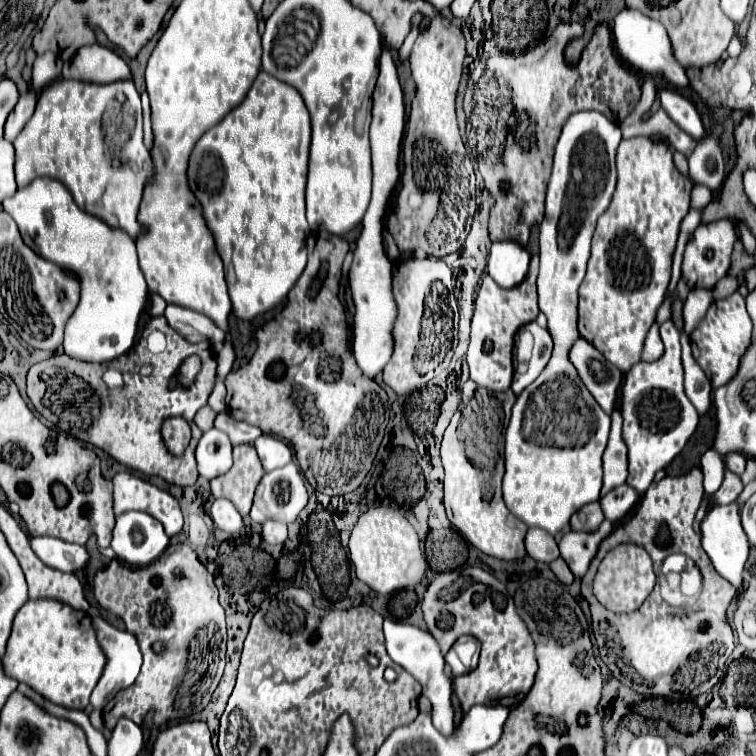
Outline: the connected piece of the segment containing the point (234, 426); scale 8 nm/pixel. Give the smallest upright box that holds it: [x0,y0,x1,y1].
[215,415,261,445]

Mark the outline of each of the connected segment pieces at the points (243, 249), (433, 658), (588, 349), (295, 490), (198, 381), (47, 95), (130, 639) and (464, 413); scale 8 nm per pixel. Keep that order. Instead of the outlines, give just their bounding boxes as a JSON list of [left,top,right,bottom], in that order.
[[187,71,311,319],[383,618,455,737],[569,339,623,413],[249,463,309,523],[27,317,217,487],[13,79,155,241],[91,617,141,711],[441,381,527,561]]

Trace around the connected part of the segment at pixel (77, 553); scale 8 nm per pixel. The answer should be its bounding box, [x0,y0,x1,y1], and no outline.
[29,537,89,573]

